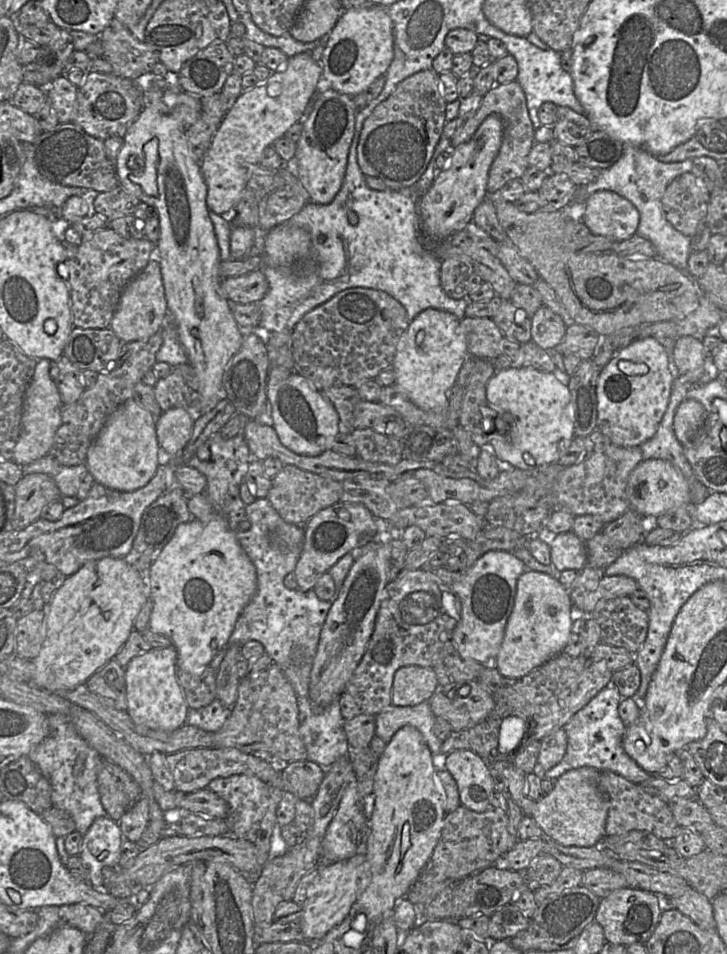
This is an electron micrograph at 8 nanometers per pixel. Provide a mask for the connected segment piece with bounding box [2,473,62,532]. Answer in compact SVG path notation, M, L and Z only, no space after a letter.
M42 473L23 475L14 490L14 514L11 519L6 519L2 532L25 528L40 519L45 507L62 498L55 481Z

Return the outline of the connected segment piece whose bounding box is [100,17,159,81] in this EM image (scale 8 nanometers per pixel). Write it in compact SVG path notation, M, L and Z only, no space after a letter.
M114 17L101 32L100 40L103 46L103 58L113 67L113 73L118 76L137 80L141 75L152 72L154 65L159 62L157 52L145 41L139 41L130 30Z

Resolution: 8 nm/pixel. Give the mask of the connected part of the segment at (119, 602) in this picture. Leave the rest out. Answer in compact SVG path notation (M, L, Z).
M104 557L92 560L77 572L62 578L51 602L45 605L41 648L32 660L35 668L32 684L50 692L71 690L85 684L124 645L146 601L141 571L134 569L123 558Z

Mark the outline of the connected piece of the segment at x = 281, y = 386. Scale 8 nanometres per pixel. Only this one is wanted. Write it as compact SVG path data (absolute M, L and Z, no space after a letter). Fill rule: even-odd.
M283 366L270 368L267 379L270 421L280 442L294 453L318 456L331 450L339 432L339 415L334 406L304 376Z

